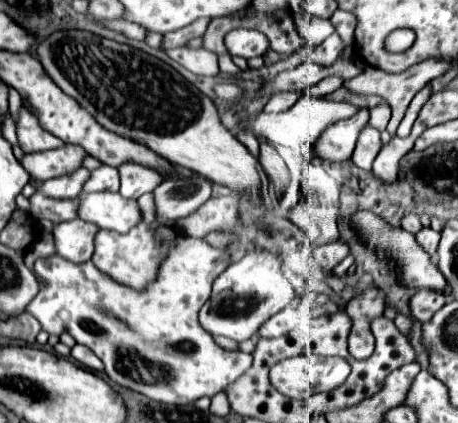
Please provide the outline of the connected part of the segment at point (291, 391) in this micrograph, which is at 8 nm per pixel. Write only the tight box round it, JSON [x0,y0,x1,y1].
[269,354,349,400]

